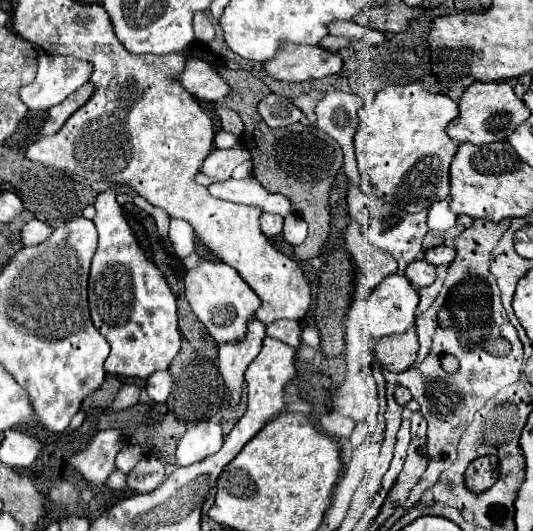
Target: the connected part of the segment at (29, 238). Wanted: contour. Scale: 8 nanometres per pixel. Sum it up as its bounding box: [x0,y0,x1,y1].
[20,219,52,247]

